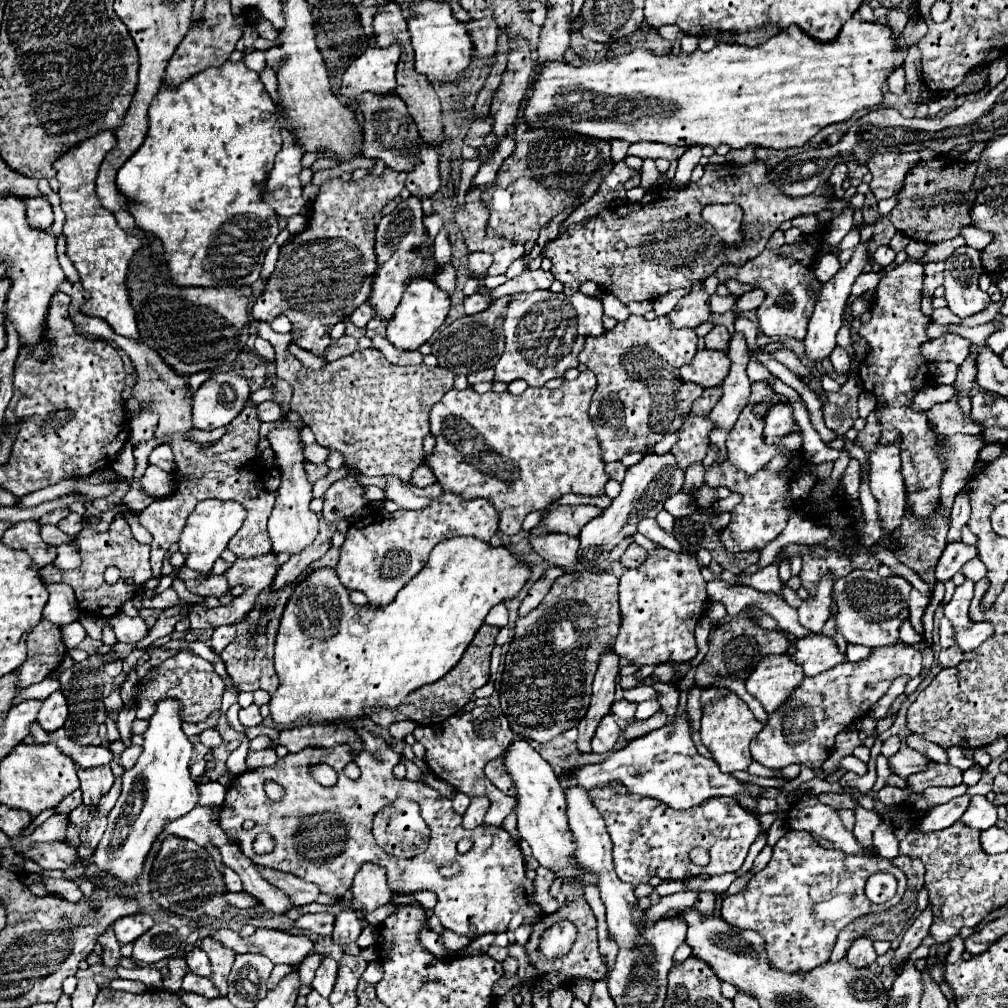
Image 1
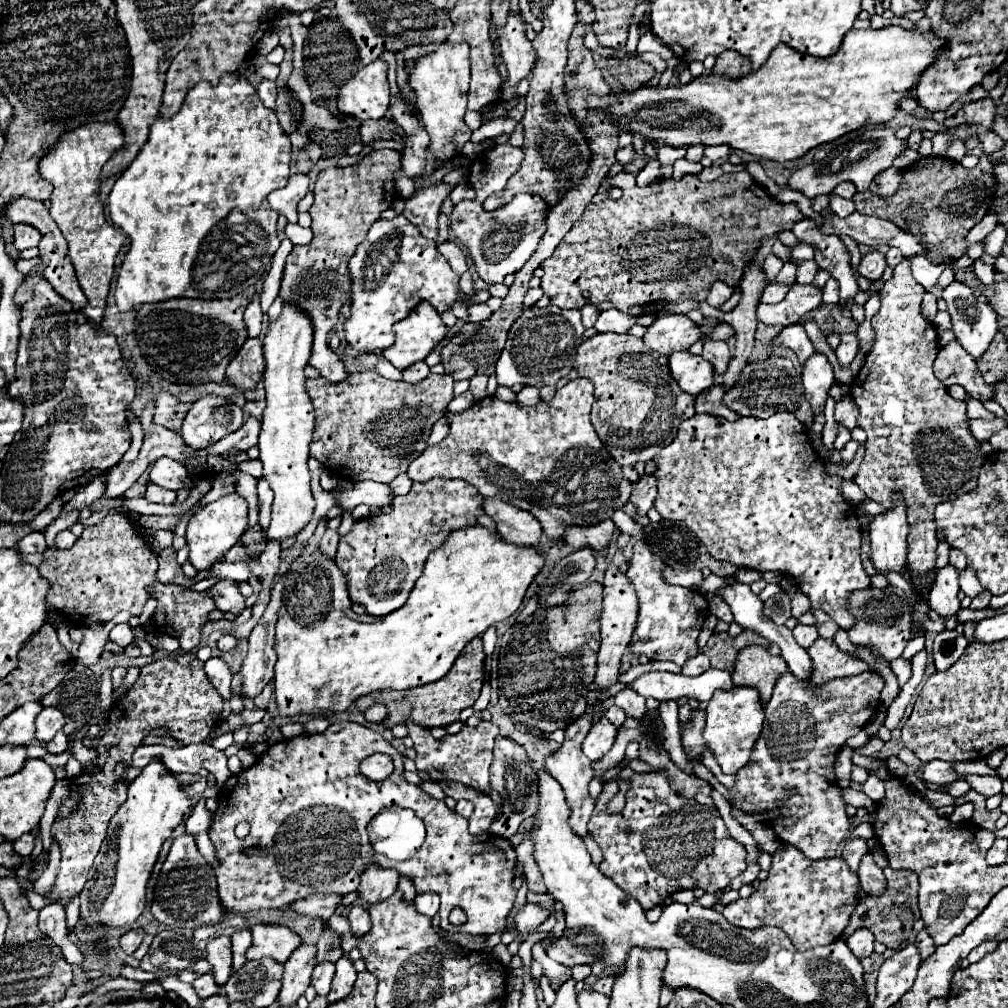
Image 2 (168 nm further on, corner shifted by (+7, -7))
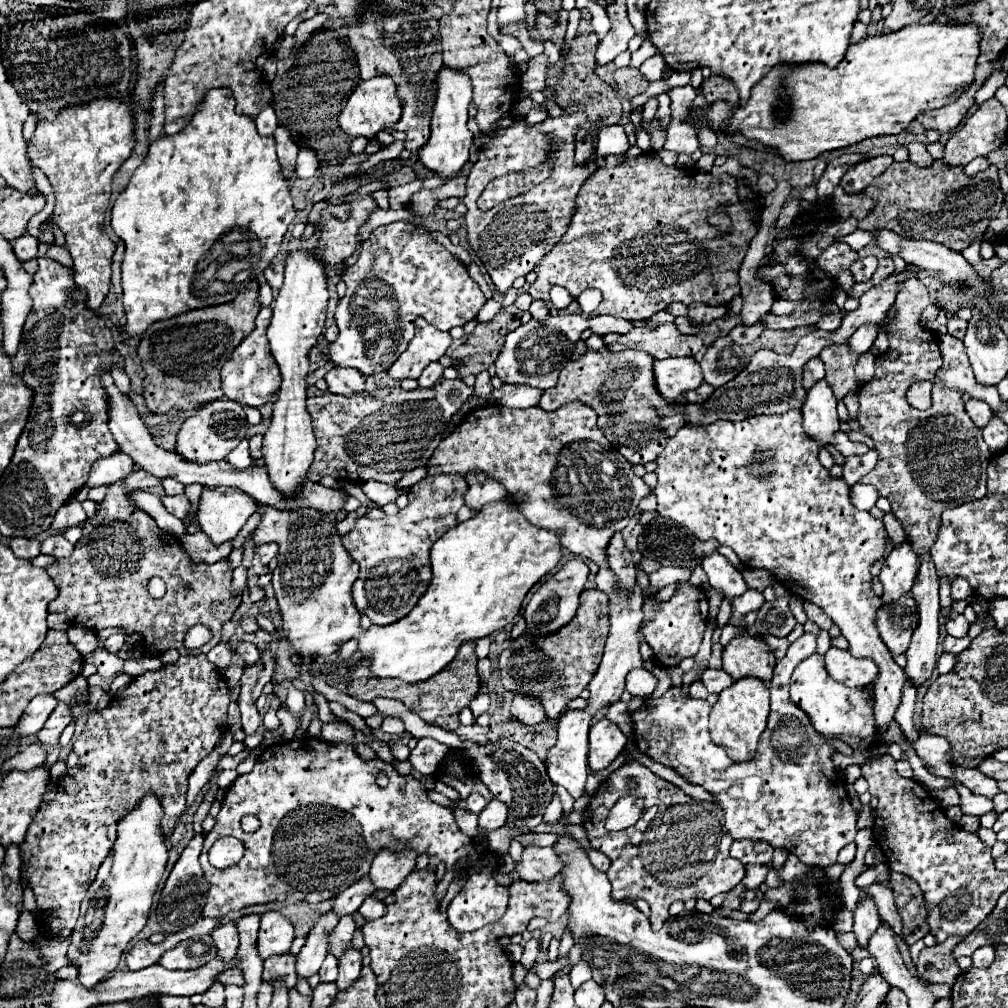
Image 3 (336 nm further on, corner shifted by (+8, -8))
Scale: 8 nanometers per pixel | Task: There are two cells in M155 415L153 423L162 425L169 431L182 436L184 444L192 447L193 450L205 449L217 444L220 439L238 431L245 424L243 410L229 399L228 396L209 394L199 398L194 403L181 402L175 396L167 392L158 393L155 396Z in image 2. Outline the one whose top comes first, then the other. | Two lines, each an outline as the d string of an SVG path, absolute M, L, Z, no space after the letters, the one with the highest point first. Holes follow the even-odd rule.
M167 392L158 393L155 396L155 415L152 417L153 423L162 425L169 431L182 436L182 423L185 415L191 409L192 403L181 402L175 396Z
M209 394L192 403L182 423L184 444L205 449L245 424L243 410L228 396Z

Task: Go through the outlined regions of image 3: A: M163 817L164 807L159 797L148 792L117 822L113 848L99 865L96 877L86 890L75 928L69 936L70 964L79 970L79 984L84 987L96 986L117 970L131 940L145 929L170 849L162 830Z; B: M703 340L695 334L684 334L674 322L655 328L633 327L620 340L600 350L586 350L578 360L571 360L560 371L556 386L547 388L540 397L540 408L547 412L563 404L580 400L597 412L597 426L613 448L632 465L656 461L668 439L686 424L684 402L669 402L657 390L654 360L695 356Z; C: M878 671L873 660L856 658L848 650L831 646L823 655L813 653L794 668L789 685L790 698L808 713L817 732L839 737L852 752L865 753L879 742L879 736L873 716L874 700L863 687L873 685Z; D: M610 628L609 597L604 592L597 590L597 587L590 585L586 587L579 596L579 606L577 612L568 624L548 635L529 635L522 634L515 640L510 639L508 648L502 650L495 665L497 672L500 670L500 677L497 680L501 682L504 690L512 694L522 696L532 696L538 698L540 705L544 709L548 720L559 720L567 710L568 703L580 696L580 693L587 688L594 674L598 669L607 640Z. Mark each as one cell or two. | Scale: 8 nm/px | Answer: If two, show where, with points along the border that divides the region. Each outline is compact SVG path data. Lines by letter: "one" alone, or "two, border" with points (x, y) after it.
A: one
B: two, border (609, 345), (612, 350), (625, 348), (641, 349), (655, 358)
C: two, border (823, 655), (825, 671), (835, 681), (840, 681), (849, 687), (860, 687), (862, 689)
D: one

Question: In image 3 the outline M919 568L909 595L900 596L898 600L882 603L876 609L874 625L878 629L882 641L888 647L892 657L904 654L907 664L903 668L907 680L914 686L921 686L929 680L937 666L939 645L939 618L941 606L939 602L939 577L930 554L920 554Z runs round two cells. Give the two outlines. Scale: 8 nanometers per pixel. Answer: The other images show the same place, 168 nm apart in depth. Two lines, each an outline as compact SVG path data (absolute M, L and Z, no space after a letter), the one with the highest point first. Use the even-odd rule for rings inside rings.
M920 554L919 568L913 586L909 592L910 597L916 601L917 606L917 627L912 633L911 641L904 656L907 658L907 664L903 668L907 680L911 680L914 686L921 686L929 680L933 670L937 666L937 655L939 645L939 618L941 616L941 606L939 602L939 577L936 567L931 560L930 554Z
M910 595L882 603L876 609L874 625L892 657L906 652L917 621L916 601Z

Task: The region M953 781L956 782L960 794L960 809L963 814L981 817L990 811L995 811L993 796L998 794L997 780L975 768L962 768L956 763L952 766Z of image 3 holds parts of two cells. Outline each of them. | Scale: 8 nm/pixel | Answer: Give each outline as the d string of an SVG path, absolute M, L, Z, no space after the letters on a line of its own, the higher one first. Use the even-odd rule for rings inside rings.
M953 763L952 777L953 781L961 783L969 791L972 791L973 794L982 795L991 799L998 794L997 780L989 778L989 776L983 774L978 769L962 768L962 766Z
M956 782L958 794L960 794L960 809L963 814L971 814L981 817L990 811L995 811L994 803L991 798L982 795L973 794L961 783Z

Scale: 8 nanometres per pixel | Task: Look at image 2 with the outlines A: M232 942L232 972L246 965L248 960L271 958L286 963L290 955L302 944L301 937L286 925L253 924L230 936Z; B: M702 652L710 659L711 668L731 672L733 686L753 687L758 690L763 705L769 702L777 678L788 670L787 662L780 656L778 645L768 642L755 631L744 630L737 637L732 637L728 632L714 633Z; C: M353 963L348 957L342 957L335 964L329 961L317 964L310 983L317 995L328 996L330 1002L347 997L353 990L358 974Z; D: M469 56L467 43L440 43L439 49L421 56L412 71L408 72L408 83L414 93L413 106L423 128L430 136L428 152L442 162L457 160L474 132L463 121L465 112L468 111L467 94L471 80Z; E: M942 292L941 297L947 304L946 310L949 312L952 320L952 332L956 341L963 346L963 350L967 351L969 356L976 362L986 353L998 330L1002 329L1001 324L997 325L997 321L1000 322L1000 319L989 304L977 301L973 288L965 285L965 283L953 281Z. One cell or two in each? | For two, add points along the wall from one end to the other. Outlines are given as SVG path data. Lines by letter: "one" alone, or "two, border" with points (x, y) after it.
A: two, border (250, 926), (251, 944), (245, 952), (247, 960)
B: two, border (779, 656), (773, 654), (764, 646), (749, 644), (734, 658), (732, 672)
C: two, border (335, 964), (335, 972), (328, 995)
D: one
E: one

